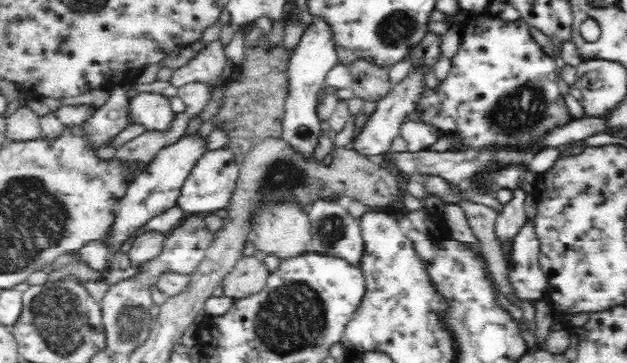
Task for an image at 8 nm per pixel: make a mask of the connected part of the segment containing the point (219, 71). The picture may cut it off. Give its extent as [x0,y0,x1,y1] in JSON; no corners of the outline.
[169,39,227,88]

